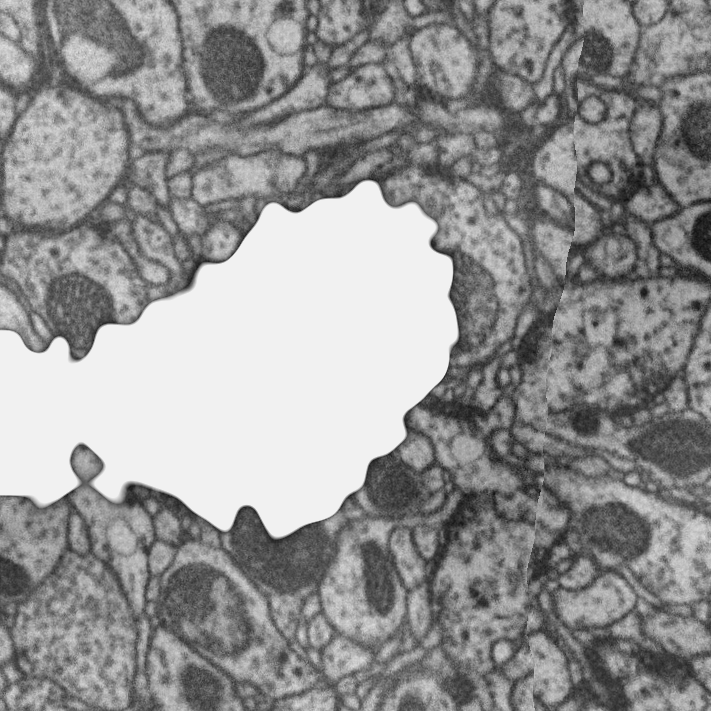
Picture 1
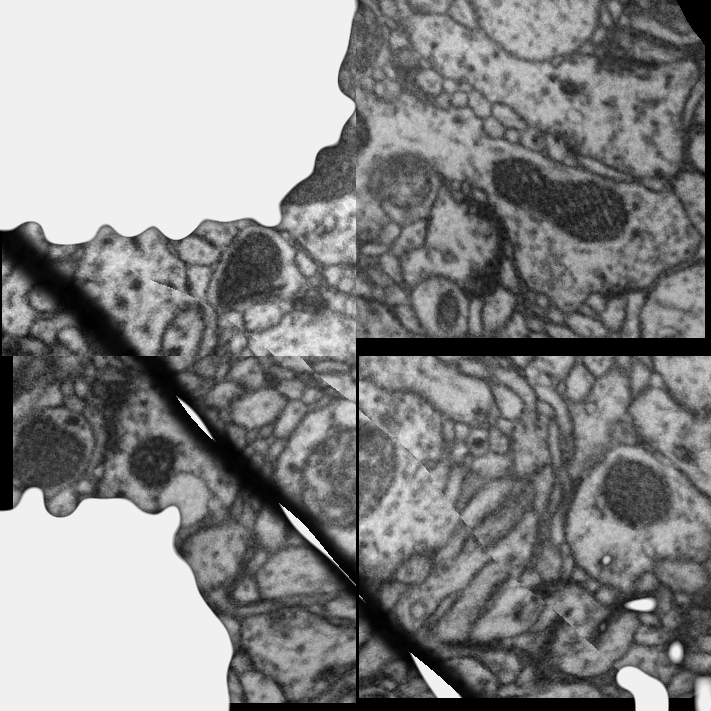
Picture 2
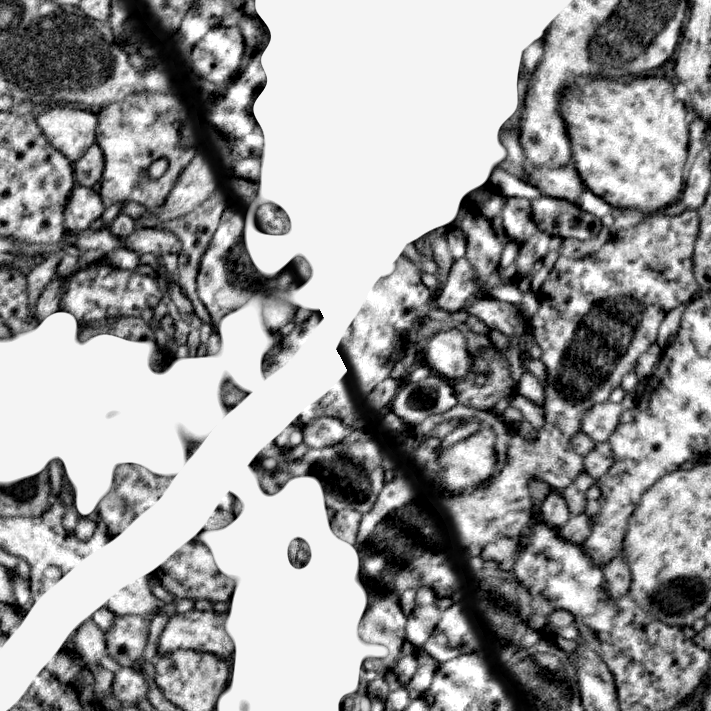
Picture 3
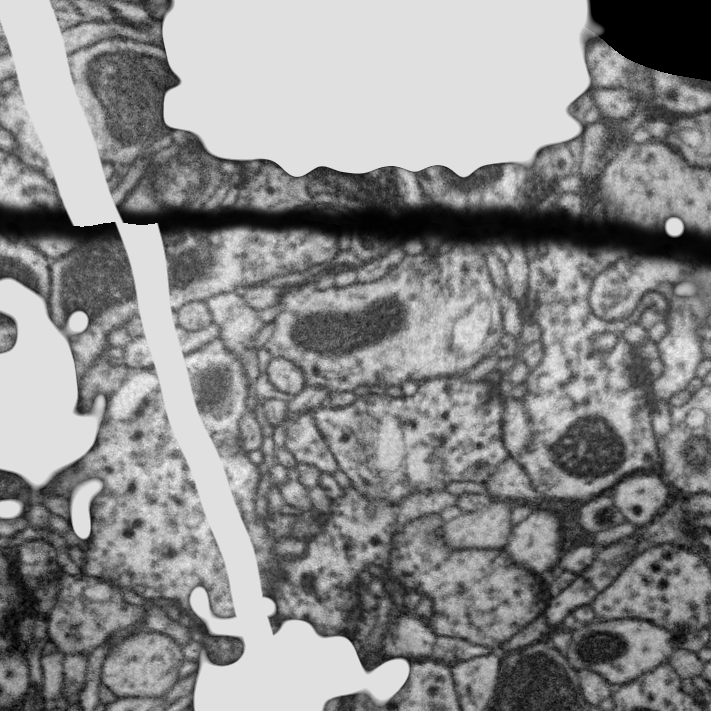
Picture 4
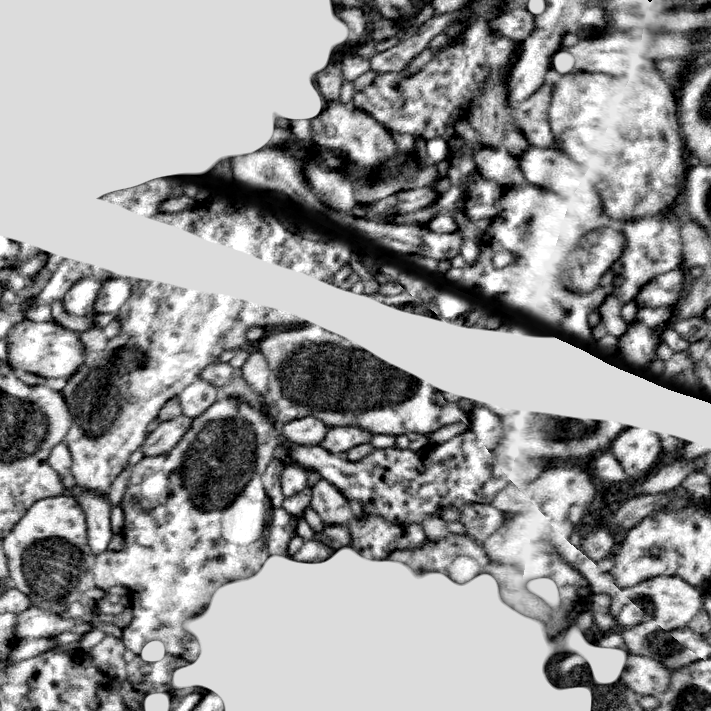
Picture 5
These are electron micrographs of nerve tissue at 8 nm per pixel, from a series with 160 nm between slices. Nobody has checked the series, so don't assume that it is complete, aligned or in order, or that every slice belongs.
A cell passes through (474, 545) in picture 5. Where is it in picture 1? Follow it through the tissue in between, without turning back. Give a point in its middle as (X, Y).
(555, 164)

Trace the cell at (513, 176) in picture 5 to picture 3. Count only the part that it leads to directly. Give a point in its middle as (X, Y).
(517, 212)

